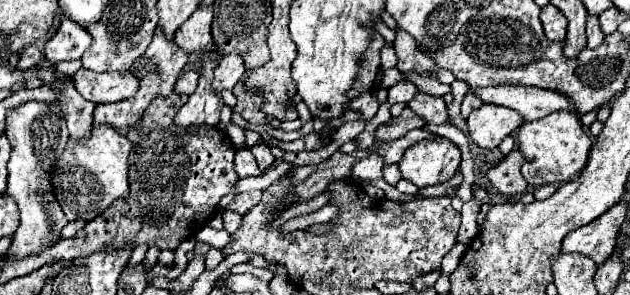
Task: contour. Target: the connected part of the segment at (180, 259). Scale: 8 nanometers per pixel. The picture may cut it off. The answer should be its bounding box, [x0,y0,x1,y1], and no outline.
[167,238,196,279]

